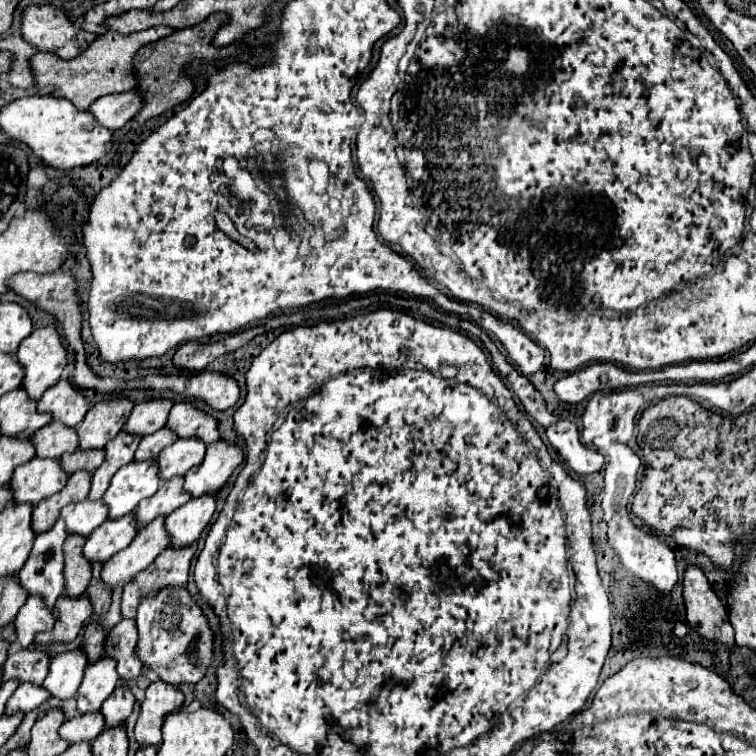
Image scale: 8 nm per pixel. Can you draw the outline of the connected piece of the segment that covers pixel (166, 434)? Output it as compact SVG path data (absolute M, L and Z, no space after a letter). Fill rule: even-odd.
M160 428L158 432L154 434L148 434L142 438L138 450L136 450L136 460L150 460L150 458L158 458L160 450L168 444L172 444L176 440L176 432L170 430L170 428Z

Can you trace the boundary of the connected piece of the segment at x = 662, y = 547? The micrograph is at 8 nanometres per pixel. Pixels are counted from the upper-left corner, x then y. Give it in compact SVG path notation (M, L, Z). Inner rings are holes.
M604 437L596 438L600 445L596 448L605 458L606 470L604 470L604 500L602 500L602 508L604 508L604 520L608 526L607 540L610 546L614 548L614 552L618 554L618 558L622 560L622 564L638 578L642 578L646 584L654 586L660 596L668 596L668 592L674 590L676 582L678 582L678 572L676 572L676 560L674 560L674 552L672 548L652 530L644 530L632 524L630 516L628 516L628 498L636 488L636 474L640 468L640 458L626 446L626 444L615 444L618 442L607 442L604 446Z

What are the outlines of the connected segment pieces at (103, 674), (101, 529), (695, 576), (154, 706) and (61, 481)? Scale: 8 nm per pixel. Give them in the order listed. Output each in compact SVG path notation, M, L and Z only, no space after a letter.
M102 656L100 660L88 664L82 686L78 688L78 710L80 714L100 710L102 702L114 692L120 676L116 672L116 660Z
M128 512L126 516L120 516L118 520L106 520L102 522L102 526L98 526L86 540L84 546L84 556L92 562L100 560L106 562L110 560L110 556L114 556L118 550L126 548L132 538L138 532L136 526L136 516L134 512Z
M688 566L684 570L682 596L686 604L688 624L700 636L718 640L728 646L734 644L734 628L728 620L728 610L700 568Z
M156 680L146 688L142 712L138 716L134 736L140 746L158 746L162 740L162 724L168 714L178 710L184 702L184 694L176 684Z
M34 456L14 470L10 488L16 502L30 502L34 506L38 500L60 492L66 486L68 478L70 476L62 470L60 460Z

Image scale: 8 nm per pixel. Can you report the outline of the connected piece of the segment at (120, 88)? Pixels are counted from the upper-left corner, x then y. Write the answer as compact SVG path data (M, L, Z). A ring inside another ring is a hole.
M154 26L142 32L134 34L116 34L116 32L106 32L94 40L88 50L82 56L76 56L72 60L62 60L54 52L40 52L32 58L32 72L36 78L36 86L44 88L46 84L54 84L58 90L54 92L58 98L68 98L78 110L88 110L90 104L106 94L114 92L124 92L132 90L138 86L138 80L134 76L134 56L136 52L152 44L164 36L174 32L170 26Z

